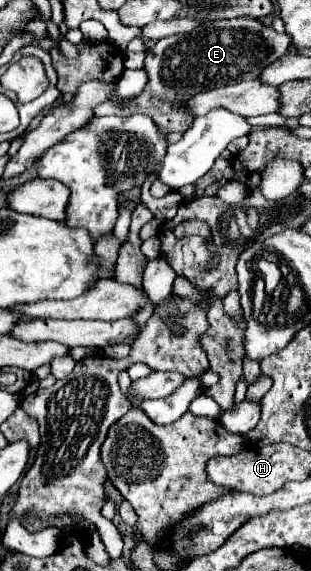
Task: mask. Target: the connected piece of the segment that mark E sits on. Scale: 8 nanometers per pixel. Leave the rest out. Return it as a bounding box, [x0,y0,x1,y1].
[126,17,290,133]

